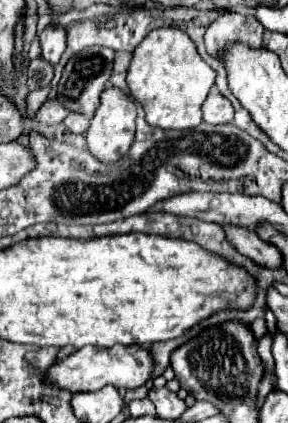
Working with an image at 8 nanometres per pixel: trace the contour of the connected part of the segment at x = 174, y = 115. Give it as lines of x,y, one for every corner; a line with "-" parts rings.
161,28
149,32
149,38
133,50
127,70
131,96
143,106
145,120
157,128
195,128
201,122
201,104
215,84
215,70
201,60
193,40
179,28

